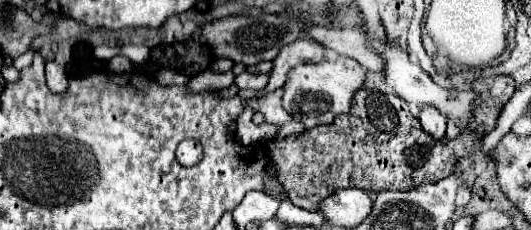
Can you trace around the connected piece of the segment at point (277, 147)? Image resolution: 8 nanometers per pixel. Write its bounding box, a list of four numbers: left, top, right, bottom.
[266,76,512,212]

